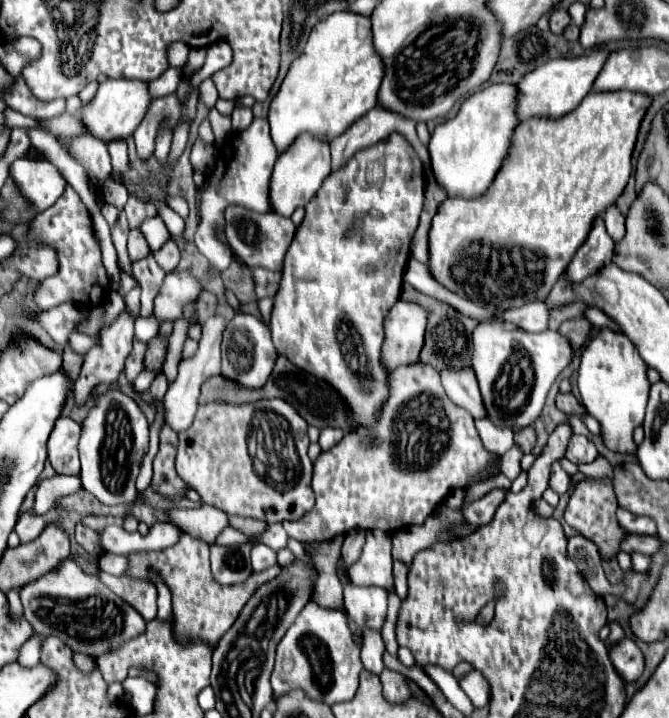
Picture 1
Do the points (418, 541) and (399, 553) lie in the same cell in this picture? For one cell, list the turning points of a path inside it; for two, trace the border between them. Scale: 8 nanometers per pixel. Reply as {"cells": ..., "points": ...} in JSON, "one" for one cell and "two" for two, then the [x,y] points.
{"cells":"one","points":[[407,545]]}

